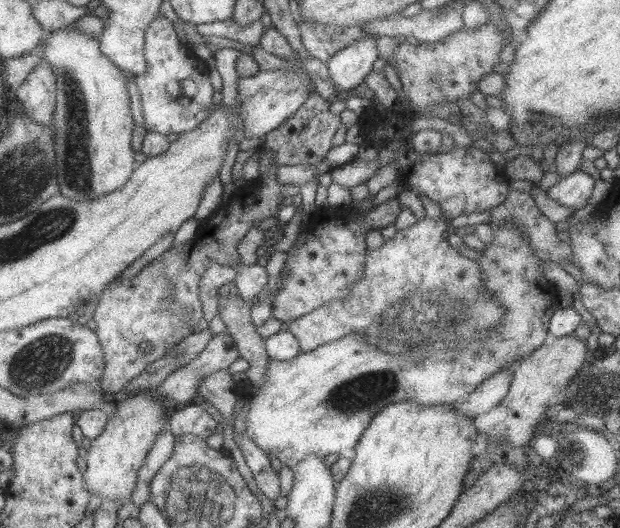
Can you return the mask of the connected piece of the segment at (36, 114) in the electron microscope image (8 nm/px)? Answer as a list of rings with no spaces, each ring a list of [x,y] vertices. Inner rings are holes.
[[[42,58],[16,89],[18,100],[23,104],[24,112],[39,125],[51,125],[56,109],[56,78],[50,64]]]

